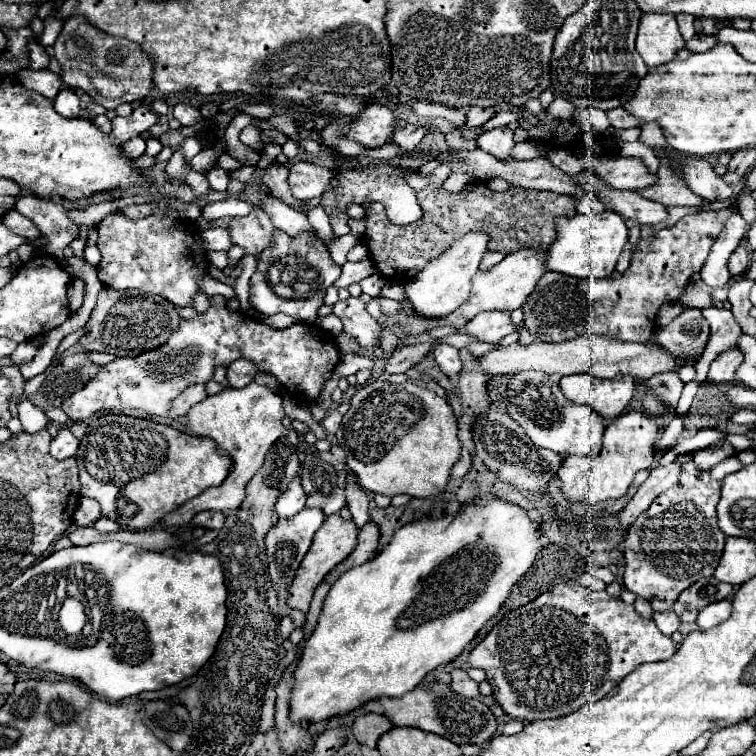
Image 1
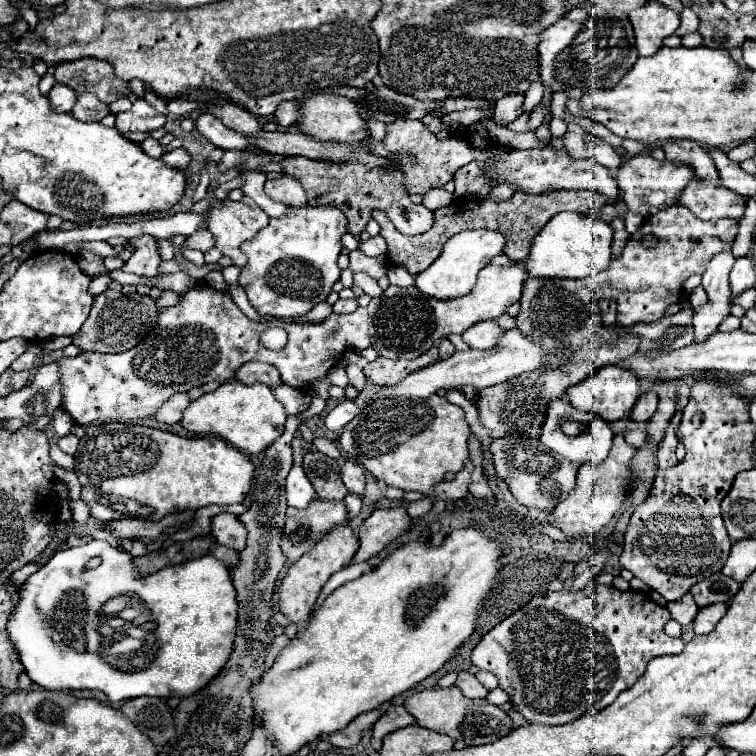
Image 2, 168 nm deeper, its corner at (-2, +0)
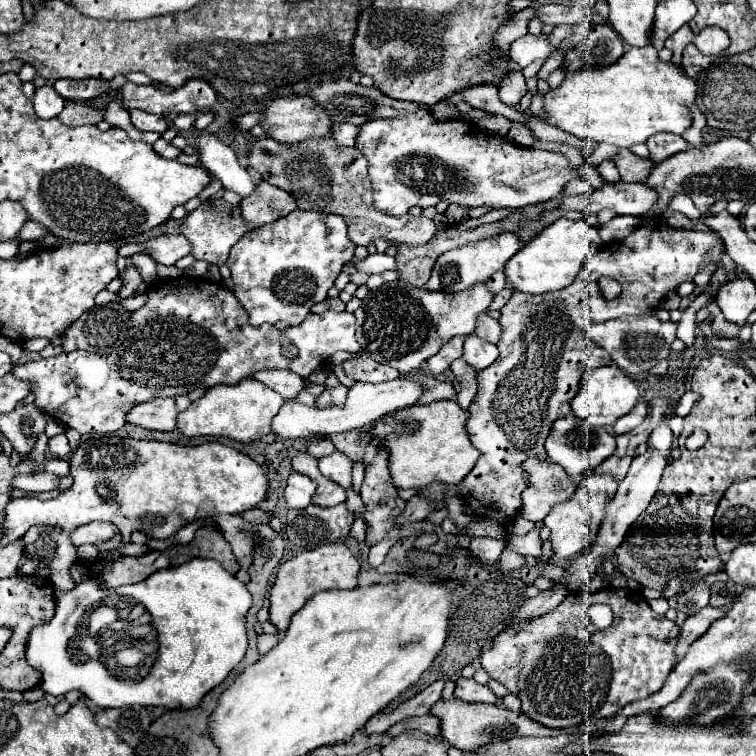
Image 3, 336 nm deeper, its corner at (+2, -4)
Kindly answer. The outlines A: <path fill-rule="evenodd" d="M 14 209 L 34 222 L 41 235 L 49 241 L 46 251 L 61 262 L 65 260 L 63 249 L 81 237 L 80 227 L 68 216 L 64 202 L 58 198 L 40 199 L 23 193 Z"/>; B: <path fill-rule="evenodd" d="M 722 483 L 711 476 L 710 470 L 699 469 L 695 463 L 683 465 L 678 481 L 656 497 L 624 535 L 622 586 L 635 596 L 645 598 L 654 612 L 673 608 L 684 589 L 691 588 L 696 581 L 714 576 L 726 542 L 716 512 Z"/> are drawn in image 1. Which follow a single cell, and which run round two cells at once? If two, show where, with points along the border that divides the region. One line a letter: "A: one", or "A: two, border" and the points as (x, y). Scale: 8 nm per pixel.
A: one
B: one

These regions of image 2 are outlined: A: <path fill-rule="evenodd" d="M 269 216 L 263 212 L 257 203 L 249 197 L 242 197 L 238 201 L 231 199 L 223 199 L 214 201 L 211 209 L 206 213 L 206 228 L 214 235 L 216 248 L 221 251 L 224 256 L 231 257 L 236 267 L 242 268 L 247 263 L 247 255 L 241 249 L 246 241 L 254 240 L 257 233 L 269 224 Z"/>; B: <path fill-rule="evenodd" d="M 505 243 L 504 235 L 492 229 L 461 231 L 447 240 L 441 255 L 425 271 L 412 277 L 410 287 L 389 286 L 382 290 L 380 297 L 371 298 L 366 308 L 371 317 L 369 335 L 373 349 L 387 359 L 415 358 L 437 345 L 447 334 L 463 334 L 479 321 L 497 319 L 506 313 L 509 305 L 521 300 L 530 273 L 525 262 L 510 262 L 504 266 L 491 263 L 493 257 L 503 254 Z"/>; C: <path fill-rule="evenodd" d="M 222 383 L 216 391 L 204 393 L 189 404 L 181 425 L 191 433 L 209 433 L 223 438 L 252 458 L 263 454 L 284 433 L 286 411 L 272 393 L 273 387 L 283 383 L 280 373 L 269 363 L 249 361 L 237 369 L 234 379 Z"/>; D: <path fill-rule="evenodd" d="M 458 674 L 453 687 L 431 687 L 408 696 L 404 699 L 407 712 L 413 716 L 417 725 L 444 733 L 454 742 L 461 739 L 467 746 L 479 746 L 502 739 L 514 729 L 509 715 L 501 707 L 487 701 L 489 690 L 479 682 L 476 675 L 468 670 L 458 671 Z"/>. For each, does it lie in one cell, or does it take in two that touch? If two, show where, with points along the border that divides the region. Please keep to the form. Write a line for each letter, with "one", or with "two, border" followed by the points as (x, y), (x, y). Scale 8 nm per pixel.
A: one
B: two, border (490, 262), (477, 273), (475, 284), (464, 296), (449, 300), (433, 298), (411, 284)
C: two, border (234, 377), (243, 384), (260, 382), (271, 388)
D: two, border (455, 686), (470, 698), (485, 698)

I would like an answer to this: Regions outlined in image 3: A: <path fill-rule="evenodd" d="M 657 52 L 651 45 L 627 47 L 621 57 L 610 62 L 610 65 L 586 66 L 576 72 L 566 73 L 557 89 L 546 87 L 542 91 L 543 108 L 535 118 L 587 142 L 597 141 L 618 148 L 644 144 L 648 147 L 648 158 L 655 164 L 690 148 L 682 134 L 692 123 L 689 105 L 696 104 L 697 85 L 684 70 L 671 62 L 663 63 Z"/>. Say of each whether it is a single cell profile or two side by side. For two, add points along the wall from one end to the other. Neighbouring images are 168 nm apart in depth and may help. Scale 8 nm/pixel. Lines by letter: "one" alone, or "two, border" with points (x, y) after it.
A: two, border (681, 135), (667, 131), (656, 132), (644, 144)

